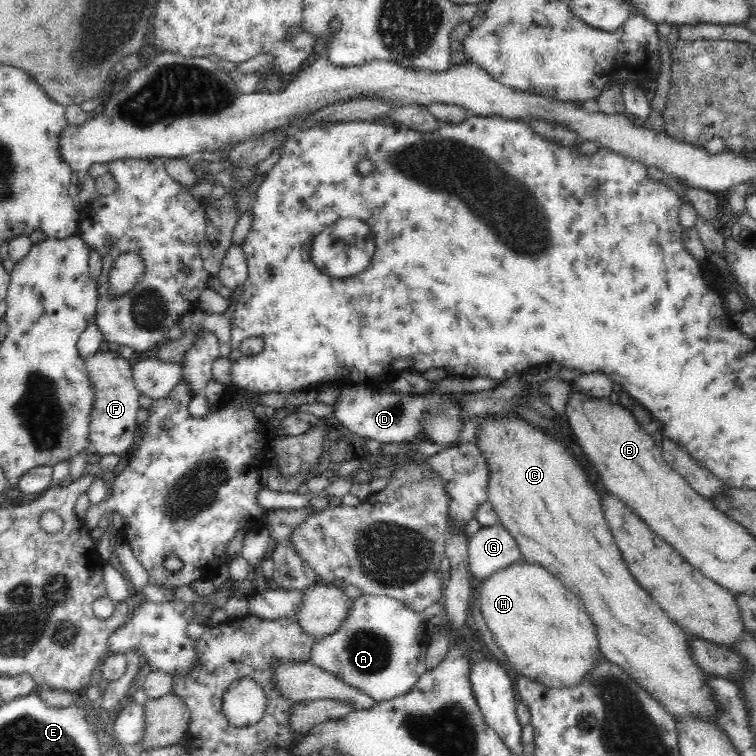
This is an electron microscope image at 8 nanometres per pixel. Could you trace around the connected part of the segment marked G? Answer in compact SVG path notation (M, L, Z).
M500 522L480 527L467 544L468 571L472 581L480 584L496 570L521 561L522 554L510 531Z

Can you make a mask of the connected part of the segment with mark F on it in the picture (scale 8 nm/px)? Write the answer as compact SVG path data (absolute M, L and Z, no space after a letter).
M108 350L106 353L98 351L92 355L92 358L85 359L86 368L89 372L90 382L94 391L95 403L91 414L91 425L89 428L89 441L92 453L96 457L109 454L124 454L130 444L132 444L132 434L138 427L136 423L136 414L140 410L139 392L133 383L131 366L128 360L124 359L118 353Z

